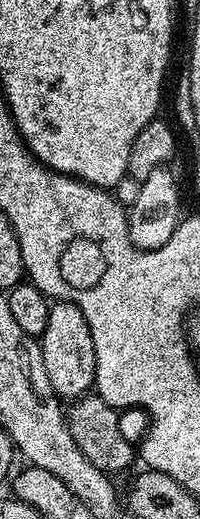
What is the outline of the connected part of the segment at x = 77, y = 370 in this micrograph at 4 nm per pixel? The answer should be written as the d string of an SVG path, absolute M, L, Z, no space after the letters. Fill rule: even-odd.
M59 300L49 305L47 330L39 338L43 366L47 366L47 378L53 387L54 396L65 402L72 402L86 395L94 387L97 378L95 362L95 342L83 318L83 310L66 300Z

